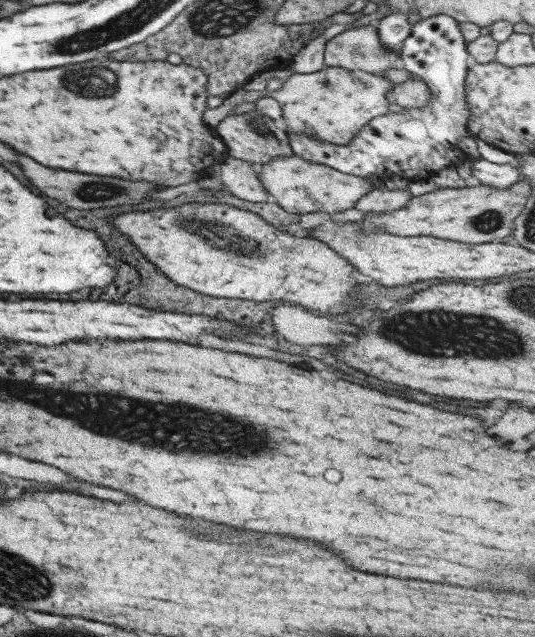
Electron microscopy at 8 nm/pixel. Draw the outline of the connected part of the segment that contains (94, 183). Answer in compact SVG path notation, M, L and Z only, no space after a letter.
M27 155L17 157L21 171L25 173L25 177L37 187L41 189L45 195L65 203L67 207L75 207L75 209L99 209L99 207L117 207L117 205L137 205L147 197L147 193L159 189L159 187L166 187L161 183L141 183L141 181L125 181L125 179L115 179L115 177L101 177L101 175L85 175L85 173L73 173L73 171L61 171L61 169L49 169L39 165L37 161L33 161Z

